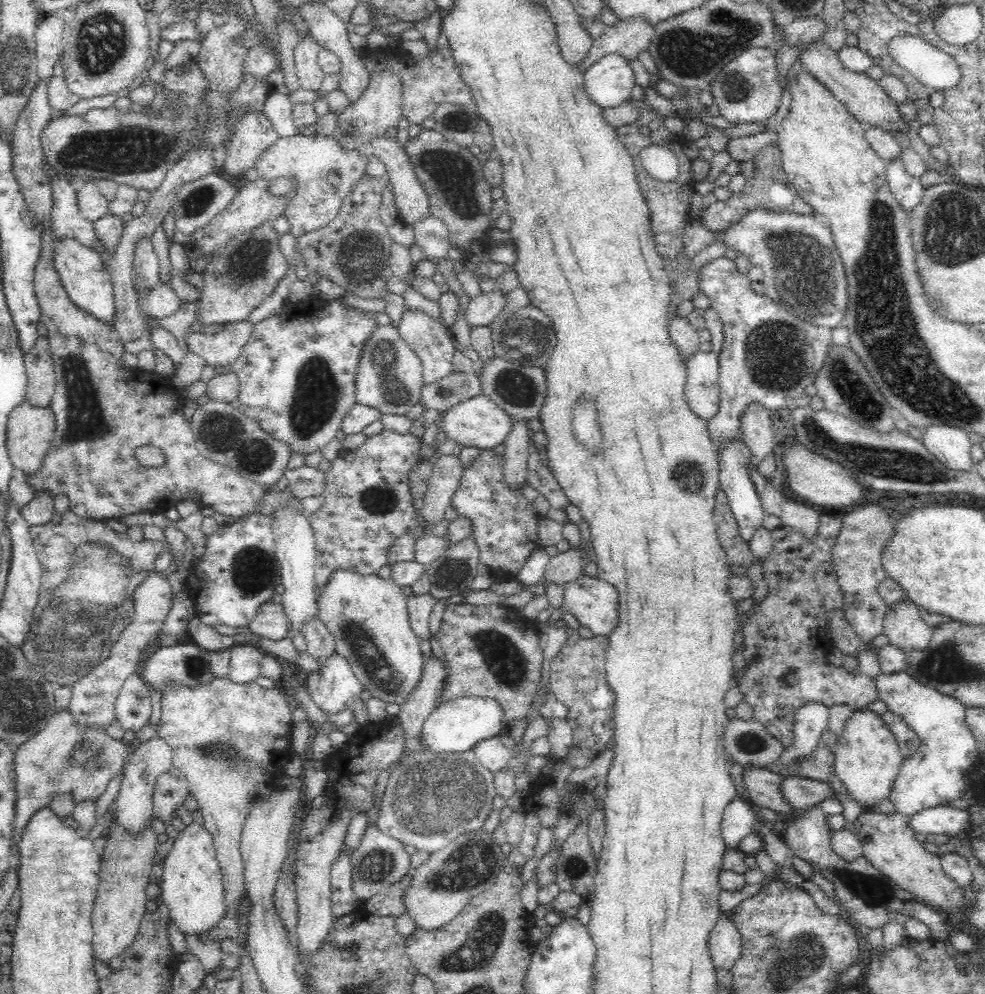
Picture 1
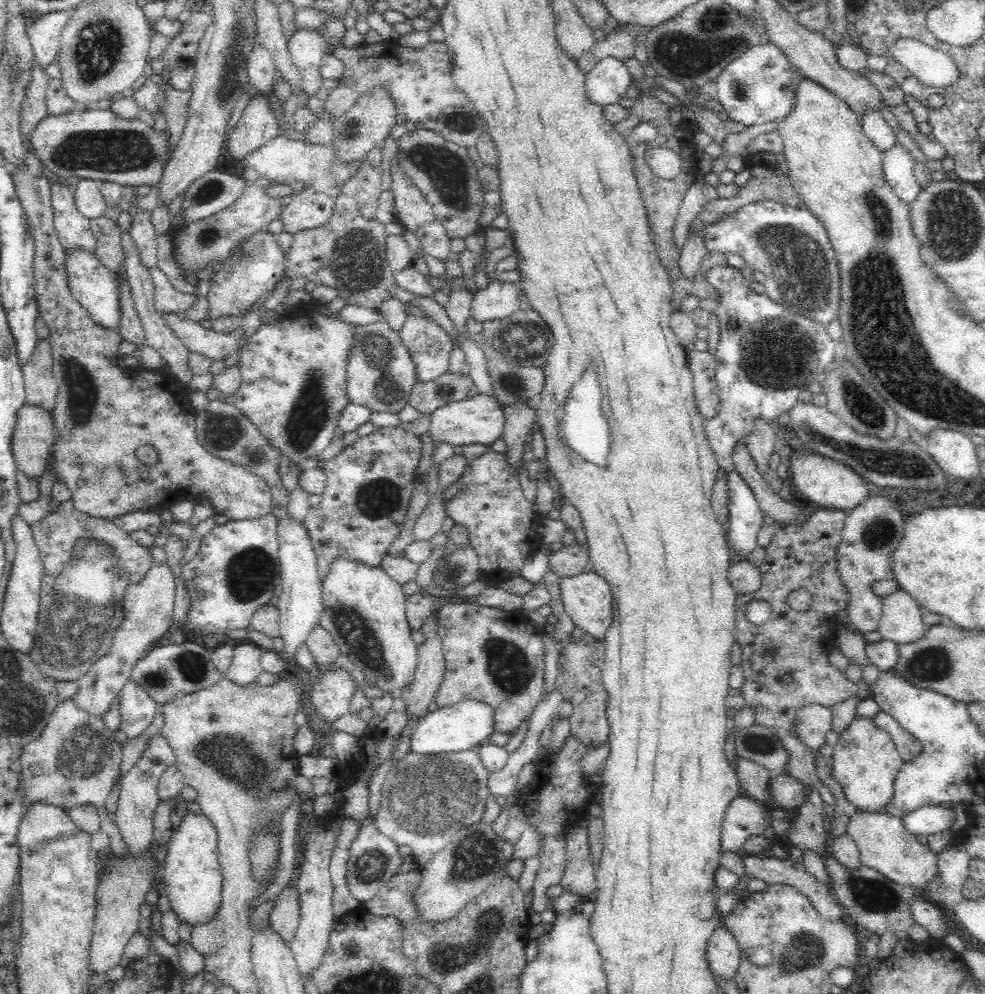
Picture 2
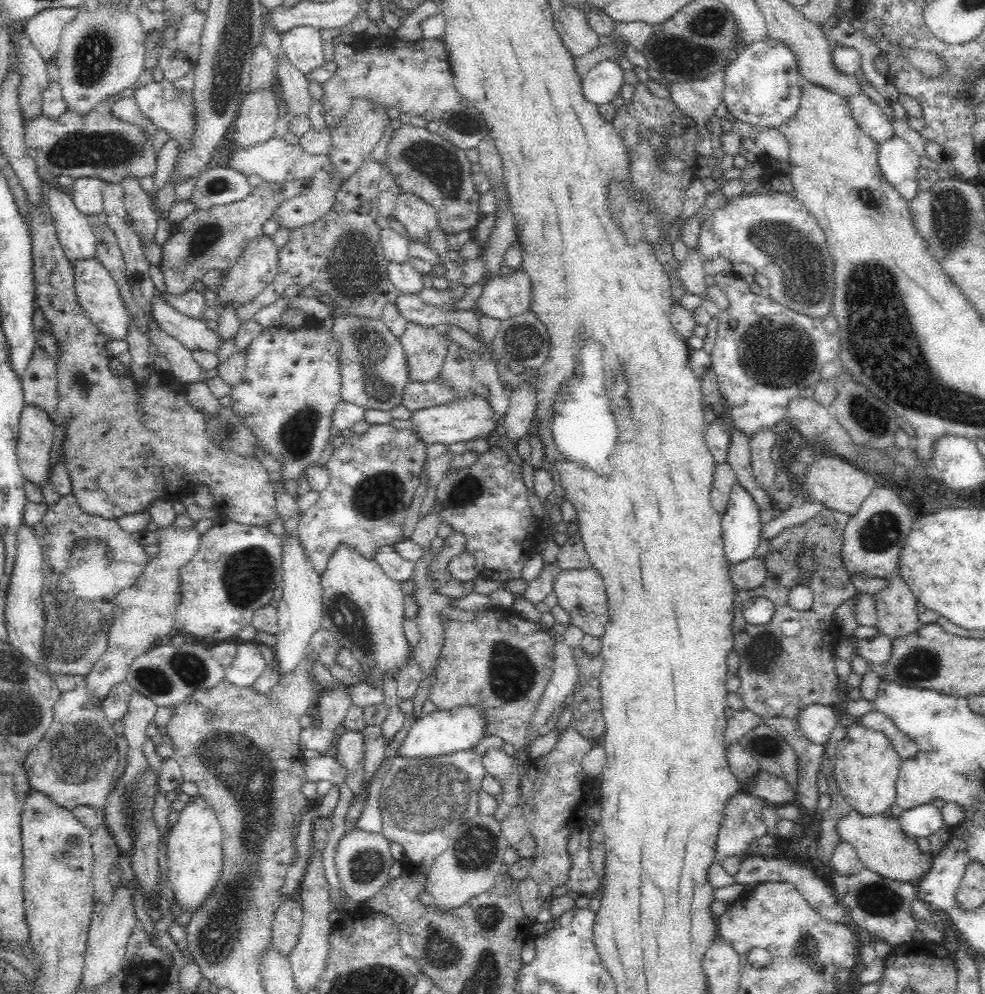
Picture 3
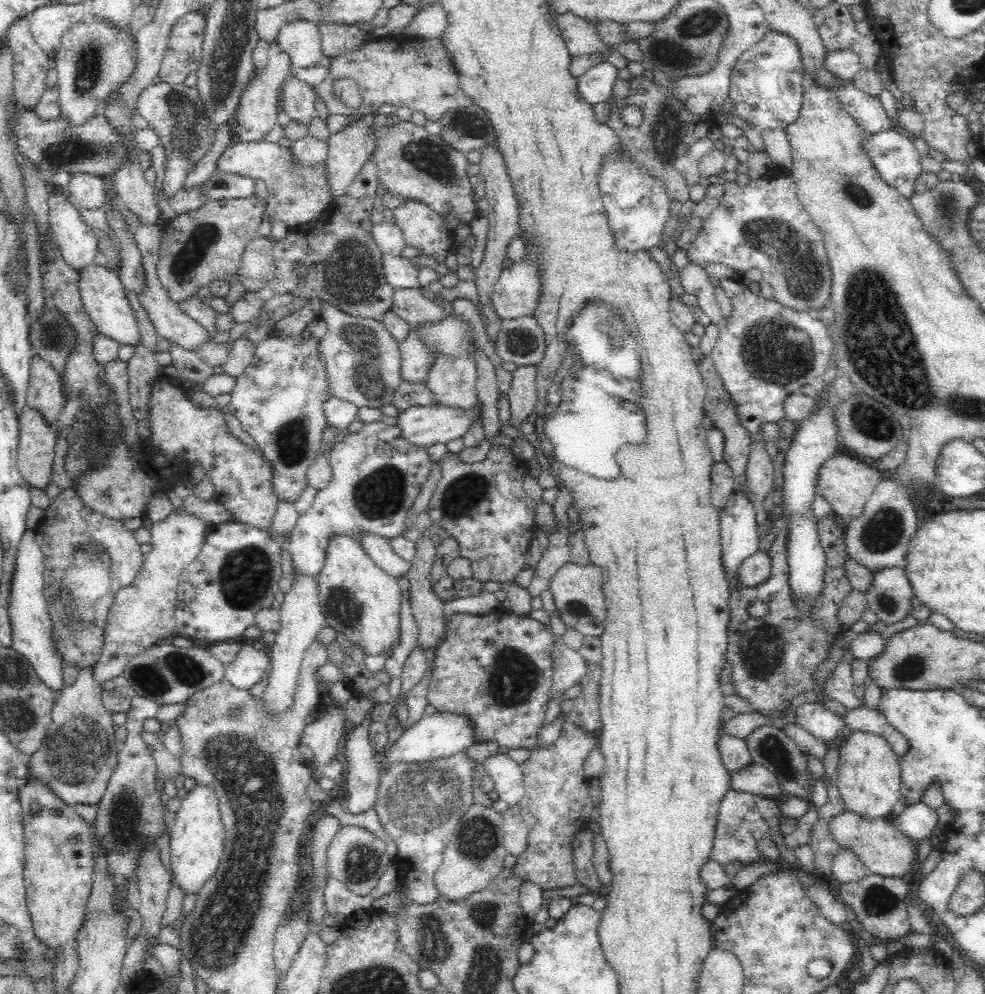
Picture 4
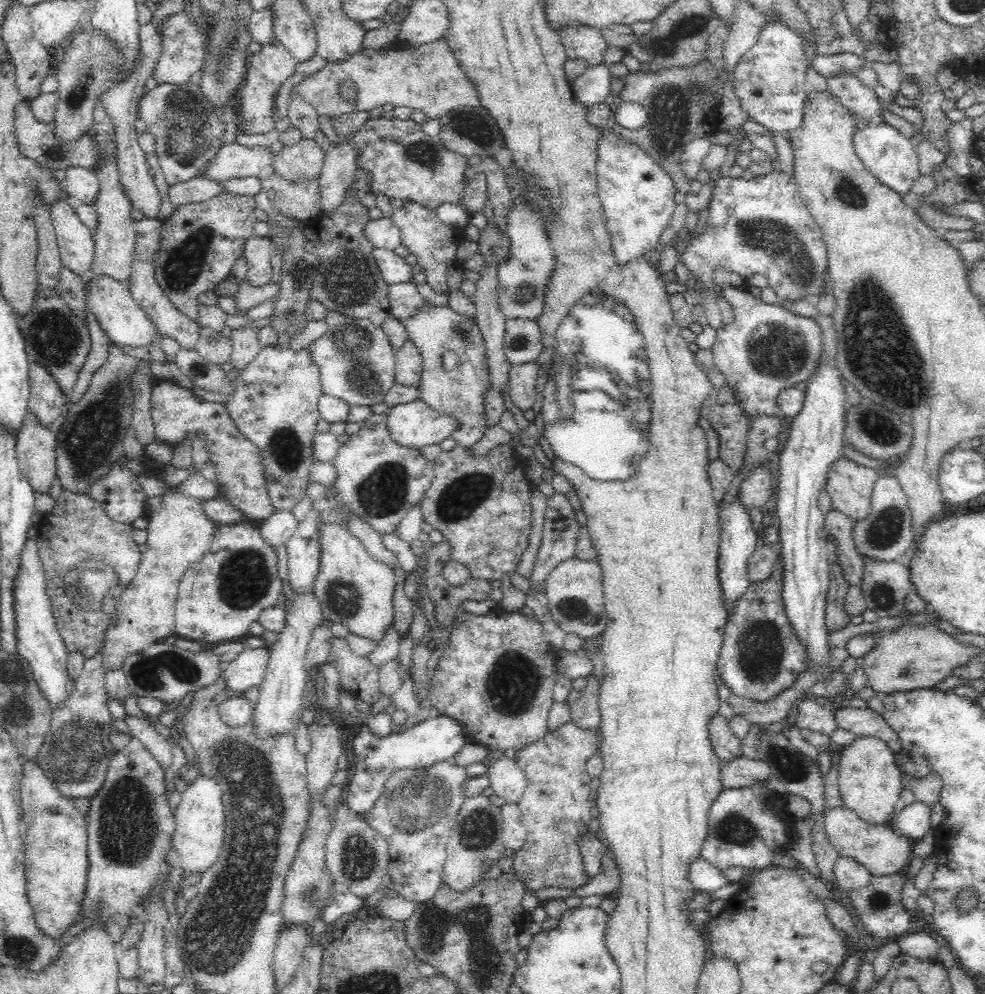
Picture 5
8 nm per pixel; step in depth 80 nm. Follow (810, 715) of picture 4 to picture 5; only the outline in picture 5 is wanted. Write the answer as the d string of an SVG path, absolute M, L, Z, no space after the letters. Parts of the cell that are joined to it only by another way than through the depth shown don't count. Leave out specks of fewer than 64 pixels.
M809 699L796 704L796 714L792 719L800 729L807 729L814 733L831 735L837 729L830 710L818 706Z

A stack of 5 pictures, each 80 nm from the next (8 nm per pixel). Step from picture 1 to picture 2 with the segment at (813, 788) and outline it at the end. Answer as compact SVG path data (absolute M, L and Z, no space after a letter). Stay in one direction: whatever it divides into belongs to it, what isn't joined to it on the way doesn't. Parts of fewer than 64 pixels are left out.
M774 774L768 782L769 800L784 808L799 808L807 799L807 789L789 774Z

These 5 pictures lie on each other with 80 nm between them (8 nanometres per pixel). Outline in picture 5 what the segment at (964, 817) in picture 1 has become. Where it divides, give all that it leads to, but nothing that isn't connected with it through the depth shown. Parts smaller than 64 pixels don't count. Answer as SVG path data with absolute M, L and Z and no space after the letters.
M916 801L913 804L910 804L910 806L906 806L906 808L894 812L888 822L888 826L892 827L894 832L906 835L913 841L920 839L931 828L930 809L928 807L929 806L926 804Z

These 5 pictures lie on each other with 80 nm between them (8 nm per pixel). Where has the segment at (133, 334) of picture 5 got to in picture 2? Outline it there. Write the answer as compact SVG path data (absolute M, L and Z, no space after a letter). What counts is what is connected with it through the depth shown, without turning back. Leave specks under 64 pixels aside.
M76 250L66 254L66 272L68 273L68 286L76 300L82 305L92 318L92 321L99 326L120 332L122 324L122 308L119 301L119 288L112 273L93 252Z

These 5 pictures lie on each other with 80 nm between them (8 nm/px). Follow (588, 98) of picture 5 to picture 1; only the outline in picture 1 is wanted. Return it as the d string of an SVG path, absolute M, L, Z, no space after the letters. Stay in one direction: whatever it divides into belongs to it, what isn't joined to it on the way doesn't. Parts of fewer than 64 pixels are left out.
M607 54L583 72L585 91L593 103L610 108L630 100L635 80L628 62L620 55Z

